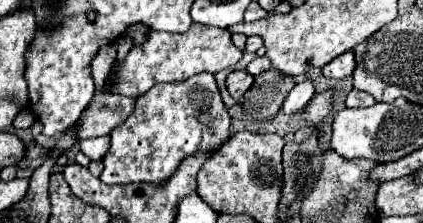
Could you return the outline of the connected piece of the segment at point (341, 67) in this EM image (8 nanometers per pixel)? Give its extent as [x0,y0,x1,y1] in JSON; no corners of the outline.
[321,51,355,79]

